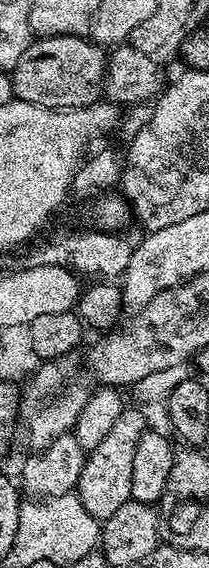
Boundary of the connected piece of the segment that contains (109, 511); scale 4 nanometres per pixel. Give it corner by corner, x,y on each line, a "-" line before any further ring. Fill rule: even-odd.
122,409
119,420
115,420
115,425
111,427
111,432
103,437
98,447
88,451
75,493
92,518
104,520
115,516
115,512
119,512
119,508
123,508
123,504
130,501
131,463
135,460
135,444
139,444
139,436
146,429
147,423
139,411

